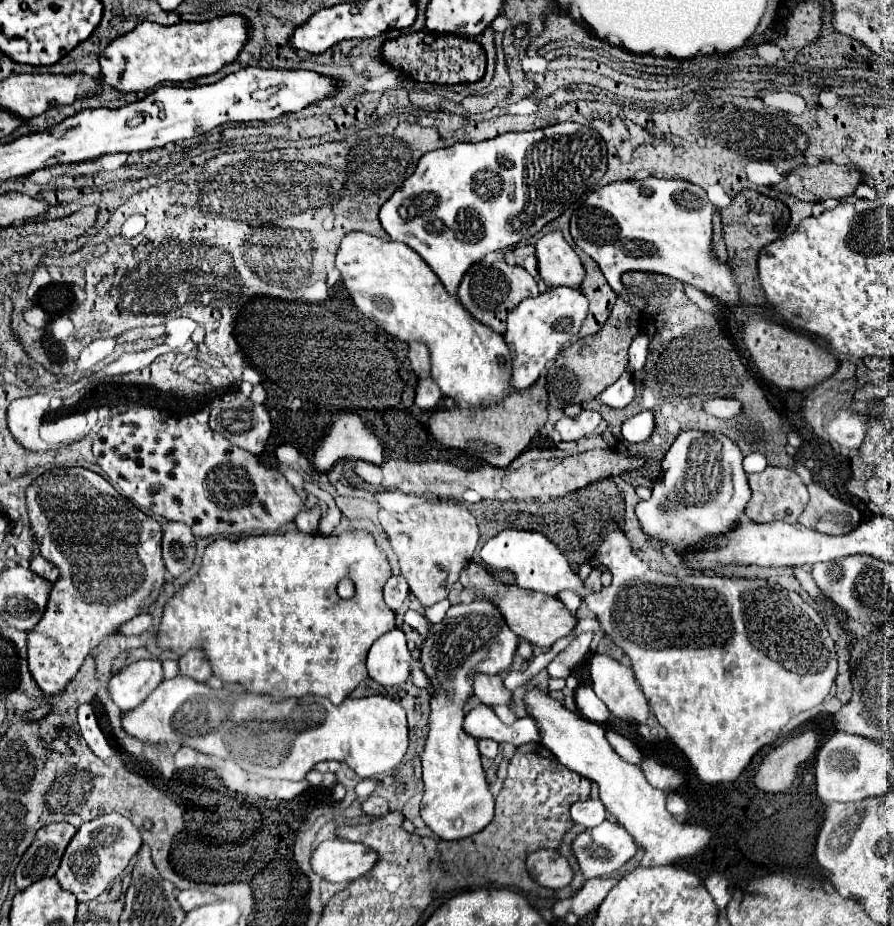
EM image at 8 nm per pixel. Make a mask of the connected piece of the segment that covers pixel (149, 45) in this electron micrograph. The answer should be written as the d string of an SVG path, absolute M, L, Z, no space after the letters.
M241 15L215 17L203 23L177 23L177 25L157 25L151 21L139 23L133 31L119 35L101 53L99 79L117 91L149 91L155 85L173 81L183 83L203 75L219 71L223 65L233 63L237 53L247 41L249 25Z

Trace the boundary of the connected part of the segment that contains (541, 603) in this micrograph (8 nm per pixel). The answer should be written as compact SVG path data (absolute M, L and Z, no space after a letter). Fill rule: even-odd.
M471 561L461 571L461 579L459 581L461 581L463 587L473 589L477 599L491 601L499 609L499 613L503 615L503 619L509 625L509 629L515 635L519 635L525 641L529 641L531 645L551 647L557 639L569 635L577 625L577 619L571 617L571 613L563 607L563 603L557 597L551 597L551 595L545 595L545 593L537 593L537 591L529 591L529 589L521 589L517 585L501 583L479 563Z

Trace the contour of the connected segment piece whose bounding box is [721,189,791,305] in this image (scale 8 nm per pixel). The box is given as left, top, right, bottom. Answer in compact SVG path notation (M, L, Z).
M743 189L731 201L731 205L721 211L725 243L727 243L727 251L729 251L729 265L737 277L737 283L741 289L741 299L749 305L765 305L767 303L767 297L765 297L759 277L757 277L759 251L783 235L783 231L789 225L789 217L791 217L789 207L783 201L765 197L753 189Z

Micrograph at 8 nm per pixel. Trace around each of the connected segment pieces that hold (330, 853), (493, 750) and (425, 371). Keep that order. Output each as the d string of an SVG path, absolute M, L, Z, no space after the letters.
M345 839L325 841L311 855L311 869L331 883L351 883L369 873L375 863L373 849Z
M481 739L479 743L477 743L477 747L479 747L479 751L481 751L481 755L485 755L485 757L489 757L489 759L495 759L497 757L497 747L499 747L499 743L497 741L491 741L491 739Z
M411 343L409 345L409 361L411 361L413 373L417 375L417 379L429 377L429 351L425 345Z

